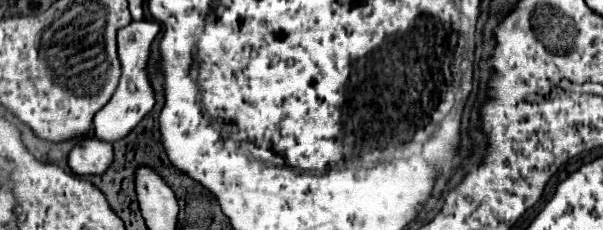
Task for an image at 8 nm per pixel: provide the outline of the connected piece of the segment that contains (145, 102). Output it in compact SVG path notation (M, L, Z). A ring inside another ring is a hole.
M132 21L126 27L118 29L118 59L122 67L120 83L112 95L112 99L94 115L94 135L102 141L118 141L134 129L140 119L154 107L154 91L148 81L148 55L150 55L150 43L158 35L160 25L154 21Z

